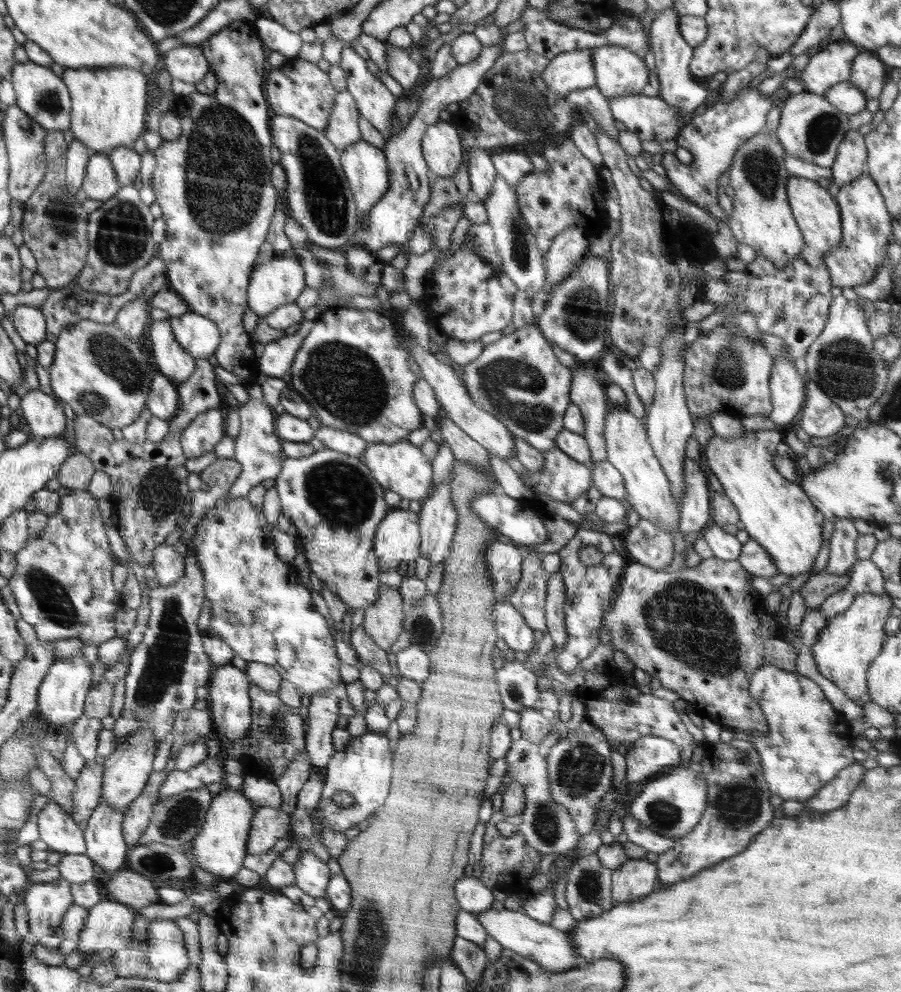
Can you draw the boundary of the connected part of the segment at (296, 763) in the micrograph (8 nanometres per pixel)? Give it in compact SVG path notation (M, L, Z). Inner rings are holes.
M307 750L297 752L294 760L287 766L286 772L275 783L280 792L278 808L291 815L298 809L298 796L300 789L311 776L311 764Z

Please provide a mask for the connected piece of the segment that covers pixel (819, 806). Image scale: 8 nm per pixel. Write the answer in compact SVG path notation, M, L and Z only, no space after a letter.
M860 762L843 768L834 780L817 792L816 796L804 802L806 808L827 813L847 805L852 791L856 790L866 771Z

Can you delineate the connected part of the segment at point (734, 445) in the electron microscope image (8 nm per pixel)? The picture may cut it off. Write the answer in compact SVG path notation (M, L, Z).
M778 430L744 431L743 435L735 439L715 434L703 452L709 469L738 511L744 530L768 552L778 574L797 578L810 572L815 565L823 542L822 522L825 516L810 502L798 483L786 480L776 470L773 456L776 446L782 441L784 432Z

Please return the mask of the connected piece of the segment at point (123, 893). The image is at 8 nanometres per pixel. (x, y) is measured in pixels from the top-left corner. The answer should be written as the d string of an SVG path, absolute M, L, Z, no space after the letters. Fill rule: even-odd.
M128 867L110 875L104 882L116 901L131 906L136 911L160 902L156 883Z

